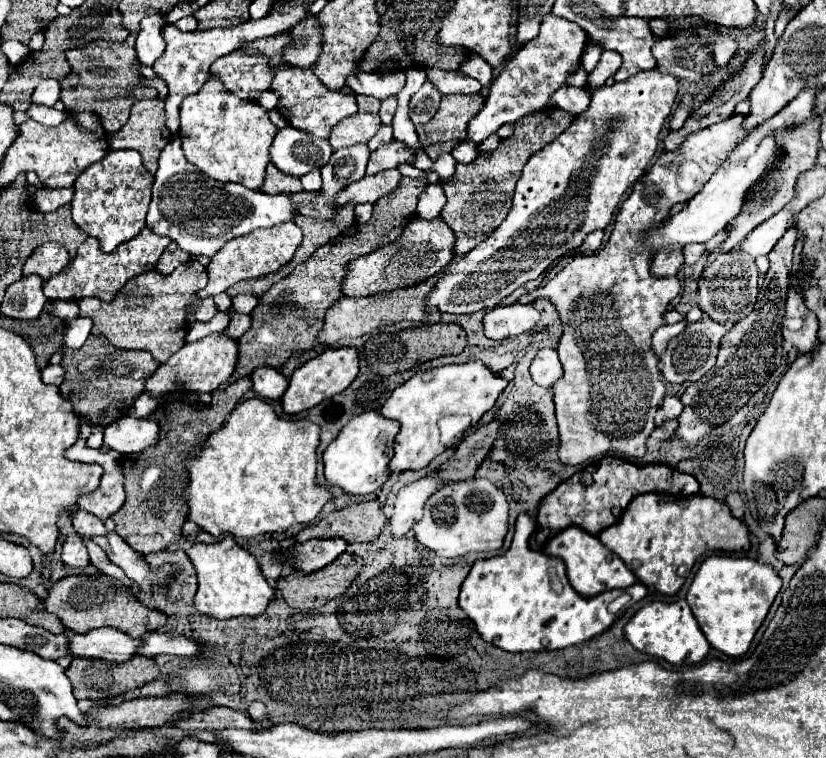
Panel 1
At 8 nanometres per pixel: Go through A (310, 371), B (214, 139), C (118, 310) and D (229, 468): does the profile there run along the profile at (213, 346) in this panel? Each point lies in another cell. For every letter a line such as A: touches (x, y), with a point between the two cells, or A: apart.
A: apart
B: apart
C: touches (172, 354)
D: apart

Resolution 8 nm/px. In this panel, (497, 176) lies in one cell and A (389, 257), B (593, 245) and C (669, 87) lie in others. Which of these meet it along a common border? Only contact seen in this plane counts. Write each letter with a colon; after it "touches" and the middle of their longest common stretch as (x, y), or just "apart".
A: touches (452, 231)
B: apart
C: touches (514, 190)

